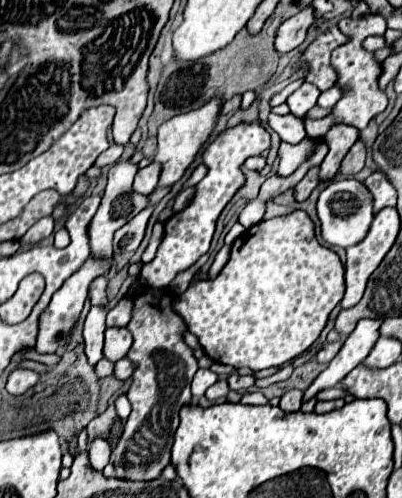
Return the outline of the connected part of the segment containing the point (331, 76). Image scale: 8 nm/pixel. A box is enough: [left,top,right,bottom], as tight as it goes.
[302,28,346,92]

